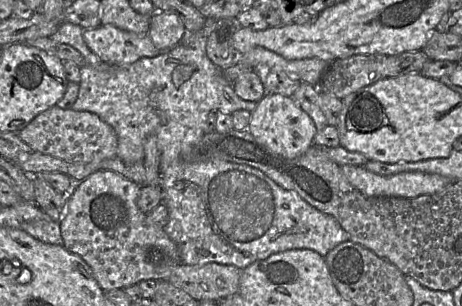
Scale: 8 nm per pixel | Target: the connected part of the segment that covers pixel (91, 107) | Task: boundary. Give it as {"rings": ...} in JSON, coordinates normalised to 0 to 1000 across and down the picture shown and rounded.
{"rings":[[[446,62],[439,92],[431,101],[403,101],[392,137],[383,150],[379,150],[370,163],[355,170],[353,176],[346,176],[331,190],[307,190],[281,212],[258,216],[240,216],[232,206],[225,206],[188,154],[177,121],[182,95],[162,78],[134,75],[126,88],[126,95],[108,118],[108,127],[126,141],[152,147],[180,183],[186,203],[186,212],[173,222],[175,255],[173,268],[169,271],[171,304],[160,343],[156,346],[156,356],[162,363],[188,363],[208,373],[219,392],[229,399],[247,422],[255,451],[251,507],[273,536],[290,536],[301,526],[310,526],[312,458],[323,441],[335,441],[340,448],[342,484],[346,490],[346,608],[353,621],[353,657],[348,663],[355,663],[366,690],[366,719],[353,748],[368,775],[368,781],[381,794],[392,840],[392,863],[439,866],[448,859],[476,859],[506,866],[519,879],[530,879],[554,853],[571,850],[591,830],[630,814],[673,814],[693,830],[695,837],[703,840],[729,801],[758,784],[755,761],[751,761],[740,745],[740,739],[723,709],[690,690],[688,683],[665,663],[641,627],[615,618],[613,611],[604,608],[600,598],[595,598],[589,585],[584,585],[558,552],[489,526],[405,533],[392,516],[392,493],[400,480],[418,480],[420,474],[424,474],[446,435],[444,405],[450,373],[455,366],[481,366],[500,376],[509,363],[530,359],[545,369],[558,337],[530,330],[517,320],[506,301],[502,275],[485,255],[481,229],[468,212],[463,212],[461,203],[450,190],[446,173],[446,141],[450,118],[463,95],[465,72],[468,65]]]}

